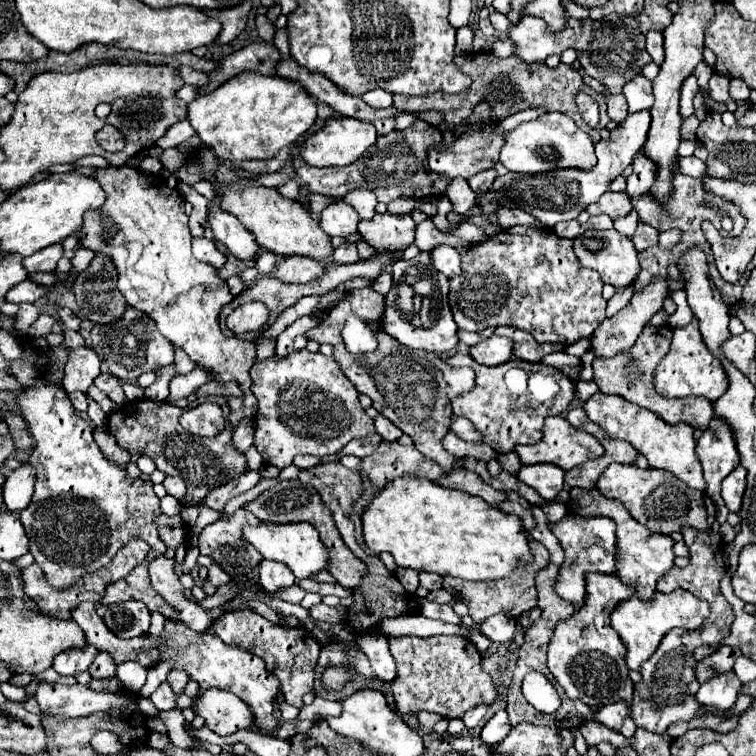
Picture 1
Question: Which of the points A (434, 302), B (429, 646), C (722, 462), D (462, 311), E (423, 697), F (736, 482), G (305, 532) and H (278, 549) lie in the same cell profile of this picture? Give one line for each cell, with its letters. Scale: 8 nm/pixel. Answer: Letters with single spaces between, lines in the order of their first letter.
A
B E
C
D
F
G H

